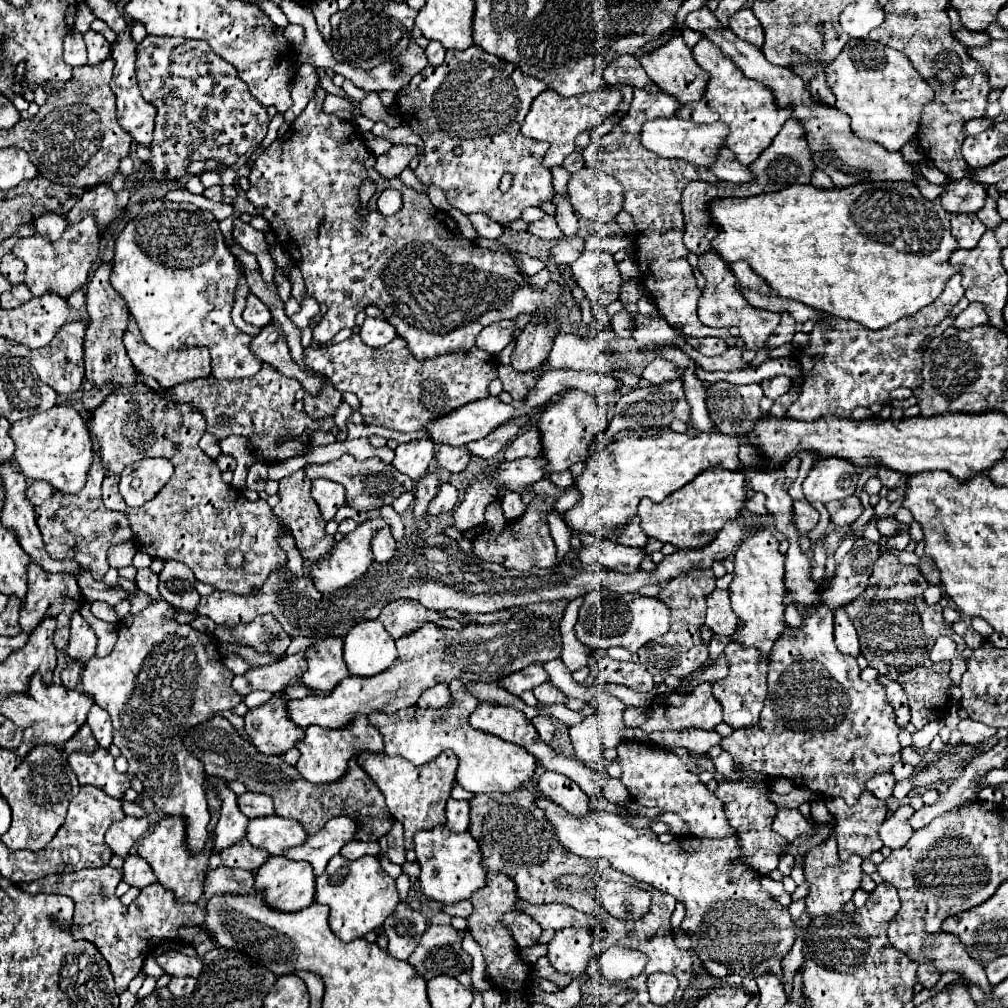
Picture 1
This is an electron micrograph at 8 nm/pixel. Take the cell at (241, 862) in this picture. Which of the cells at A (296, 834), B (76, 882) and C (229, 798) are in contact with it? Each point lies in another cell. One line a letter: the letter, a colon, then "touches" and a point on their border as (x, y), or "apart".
A: touches (258, 846)
B: touches (236, 868)
C: touches (233, 845)

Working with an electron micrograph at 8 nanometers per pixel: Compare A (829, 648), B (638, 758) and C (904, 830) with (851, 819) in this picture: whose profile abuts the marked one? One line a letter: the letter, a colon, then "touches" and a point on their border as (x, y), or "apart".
A: touches (844, 800)
B: apart
C: touches (878, 832)

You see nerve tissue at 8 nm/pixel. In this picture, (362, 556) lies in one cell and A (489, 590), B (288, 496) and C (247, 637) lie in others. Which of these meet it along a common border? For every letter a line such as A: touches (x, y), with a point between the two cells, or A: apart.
A: touches (339, 588)
B: touches (326, 556)
C: apart

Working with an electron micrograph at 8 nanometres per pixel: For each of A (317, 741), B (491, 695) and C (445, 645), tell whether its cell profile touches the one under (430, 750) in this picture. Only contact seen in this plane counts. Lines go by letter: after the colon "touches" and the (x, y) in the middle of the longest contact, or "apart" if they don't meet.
A: touches (378, 731)
B: touches (470, 694)
C: touches (392, 712)

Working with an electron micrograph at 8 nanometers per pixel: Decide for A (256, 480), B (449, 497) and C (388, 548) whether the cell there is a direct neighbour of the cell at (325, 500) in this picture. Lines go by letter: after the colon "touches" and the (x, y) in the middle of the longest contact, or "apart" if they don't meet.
A: apart
B: apart
C: apart

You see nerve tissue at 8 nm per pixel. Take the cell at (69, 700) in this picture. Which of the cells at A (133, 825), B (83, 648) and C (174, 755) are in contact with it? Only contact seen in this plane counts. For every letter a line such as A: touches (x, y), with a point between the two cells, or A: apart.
A: apart
B: apart
C: touches (89, 696)

